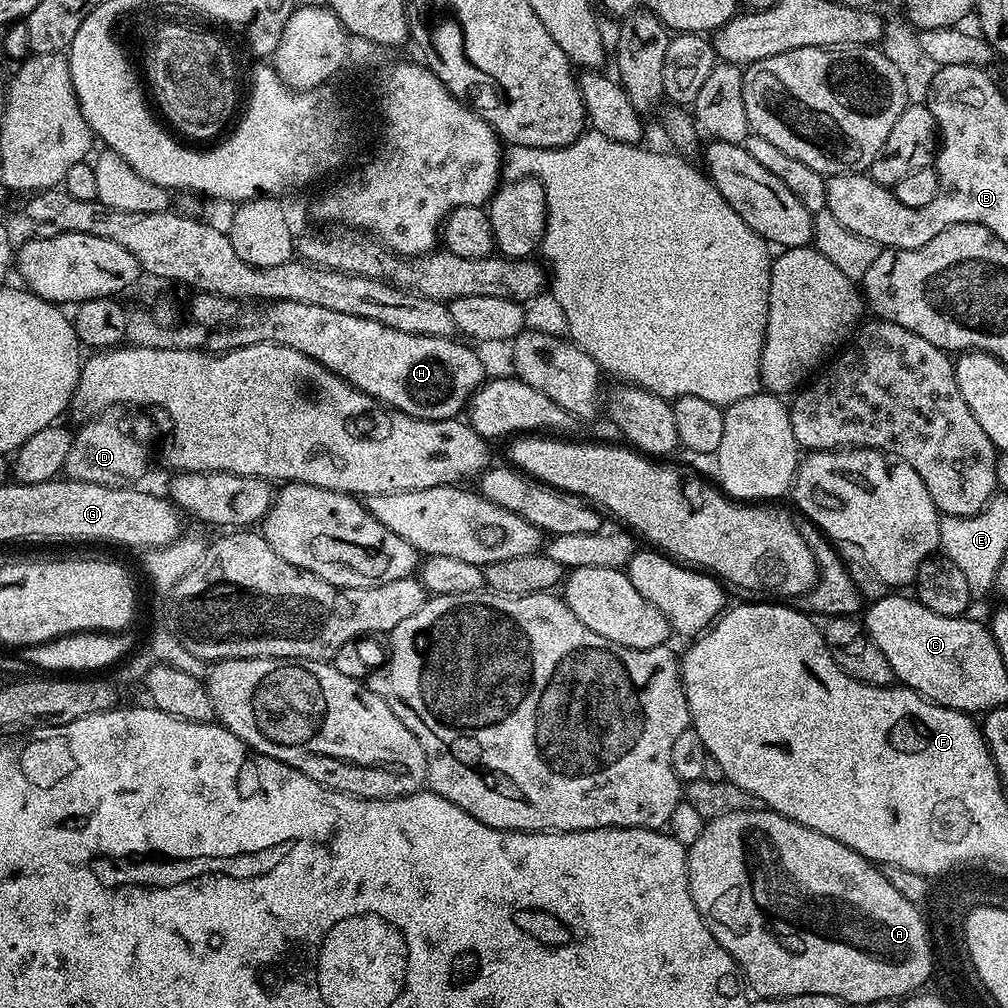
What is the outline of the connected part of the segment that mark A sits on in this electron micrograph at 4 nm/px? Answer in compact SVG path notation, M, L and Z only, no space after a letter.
M742 810L722 814L707 821L702 834L698 836L698 842L687 845L686 851L690 898L712 937L732 955L732 960L742 973L747 987L757 997L766 1000L788 1000L791 996L832 996L835 1000L845 1000L850 1006L871 1006L880 999L896 1002L901 998L911 997L917 990L923 989L920 987L927 982L928 975L933 975L933 942L930 939L929 925L926 920L924 925L924 920L920 917L921 909L906 902L906 898L902 898L902 894L898 894L898 890L890 886L883 871L862 854L850 850L850 846L834 838L826 838L826 834L818 834L818 830L810 830L810 826L802 826L777 812Z

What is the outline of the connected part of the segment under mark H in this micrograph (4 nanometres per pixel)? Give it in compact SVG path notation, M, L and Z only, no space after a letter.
M278 300L265 308L268 309L261 314L260 321L249 328L213 331L207 347L219 354L261 342L290 346L362 394L415 420L459 417L467 409L468 399L486 379L479 354L459 344L464 342L456 338L402 334L402 330L382 326L382 322L338 314L338 310L326 310L323 306L306 306L306 302Z

